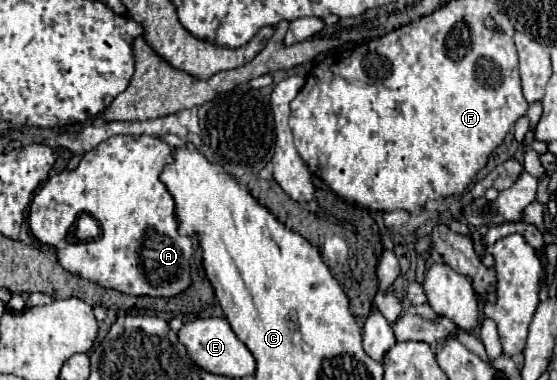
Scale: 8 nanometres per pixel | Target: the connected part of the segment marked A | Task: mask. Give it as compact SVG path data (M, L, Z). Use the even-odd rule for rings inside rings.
M111 136L87 152L75 170L65 170L51 176L43 188L35 192L29 206L29 228L33 236L39 242L57 248L59 262L67 272L97 282L105 288L123 290L125 294L133 296L147 294L165 298L183 292L191 282L189 260L193 254L193 240L179 236L173 198L167 192L165 184L159 180L163 166L169 162L171 146L155 136ZM79 214L91 214L99 222L101 236L97 240L87 240L83 244L73 244L67 240Z

